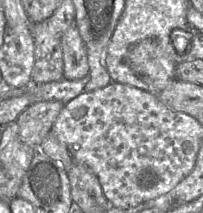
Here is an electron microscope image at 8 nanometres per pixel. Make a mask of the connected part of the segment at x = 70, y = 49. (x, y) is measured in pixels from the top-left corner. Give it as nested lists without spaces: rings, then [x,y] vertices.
[[[75,25],[62,34],[61,46],[64,61],[63,79],[73,81],[88,76],[86,47]]]

